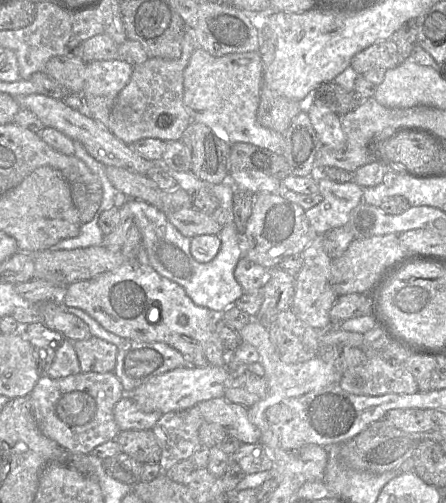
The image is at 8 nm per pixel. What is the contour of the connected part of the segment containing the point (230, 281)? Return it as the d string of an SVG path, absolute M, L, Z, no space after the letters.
M224 182L210 186L211 194L214 195L223 209L231 212L231 219L226 223L218 233L221 241L220 249L213 260L208 263L197 262L190 252L191 239L183 236L177 228L169 221L166 214L155 206L141 200L127 200L128 207L133 214L133 223L137 226L141 233L142 242L147 252L147 256L151 266L163 277L180 285L188 295L188 297L197 305L205 307L214 314L221 315L227 308L233 306L235 302L243 295L243 290L240 284L234 277L235 266L238 261L244 256L243 249L239 244L237 230L233 220L233 198L236 189L230 182Z

